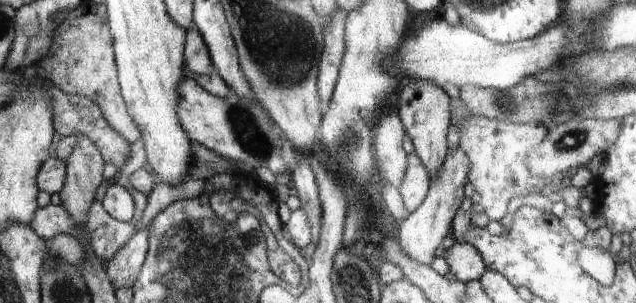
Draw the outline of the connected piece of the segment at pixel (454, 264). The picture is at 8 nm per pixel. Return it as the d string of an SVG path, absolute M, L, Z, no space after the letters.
M455 242L446 250L444 259L449 263L449 270L458 281L476 281L485 273L486 267L481 255L469 243Z

